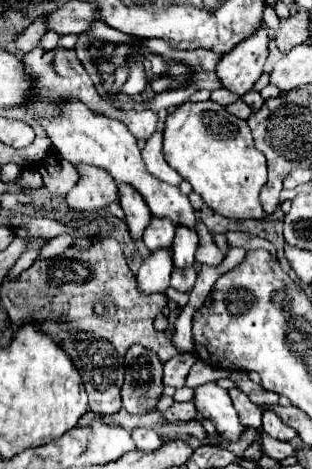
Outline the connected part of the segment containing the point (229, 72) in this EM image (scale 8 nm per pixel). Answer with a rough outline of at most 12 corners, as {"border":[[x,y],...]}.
{"border":[[268,27],[222,55],[216,73],[226,89],[244,95],[262,75]]}

